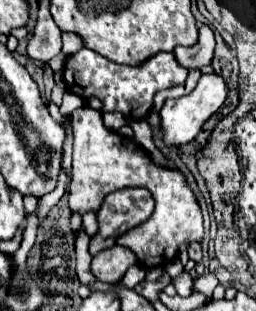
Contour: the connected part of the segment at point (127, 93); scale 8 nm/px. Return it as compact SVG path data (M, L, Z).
M81 49L75 55L71 55L63 69L63 81L67 85L67 91L79 95L81 99L97 97L103 101L103 111L119 111L125 115L125 119L143 119L153 105L153 95L163 89L177 87L185 83L187 69L181 67L173 53L159 53L151 59L147 59L139 67L131 65L117 65L109 59L103 59L99 53L91 49Z

